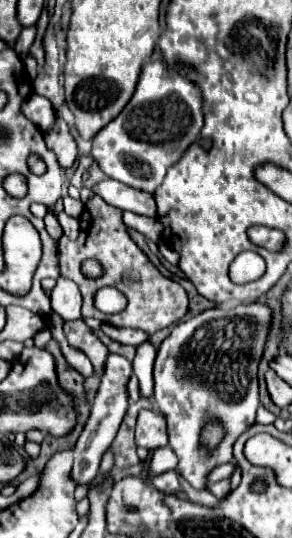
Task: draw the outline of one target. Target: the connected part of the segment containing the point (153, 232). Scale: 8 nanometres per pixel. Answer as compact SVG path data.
M124 211L124 223L126 223L126 227L132 227L132 229L140 231L144 237L148 237L148 239L152 239L156 243L158 243L160 235L162 235L162 225L158 223L156 217L144 217L144 215Z

